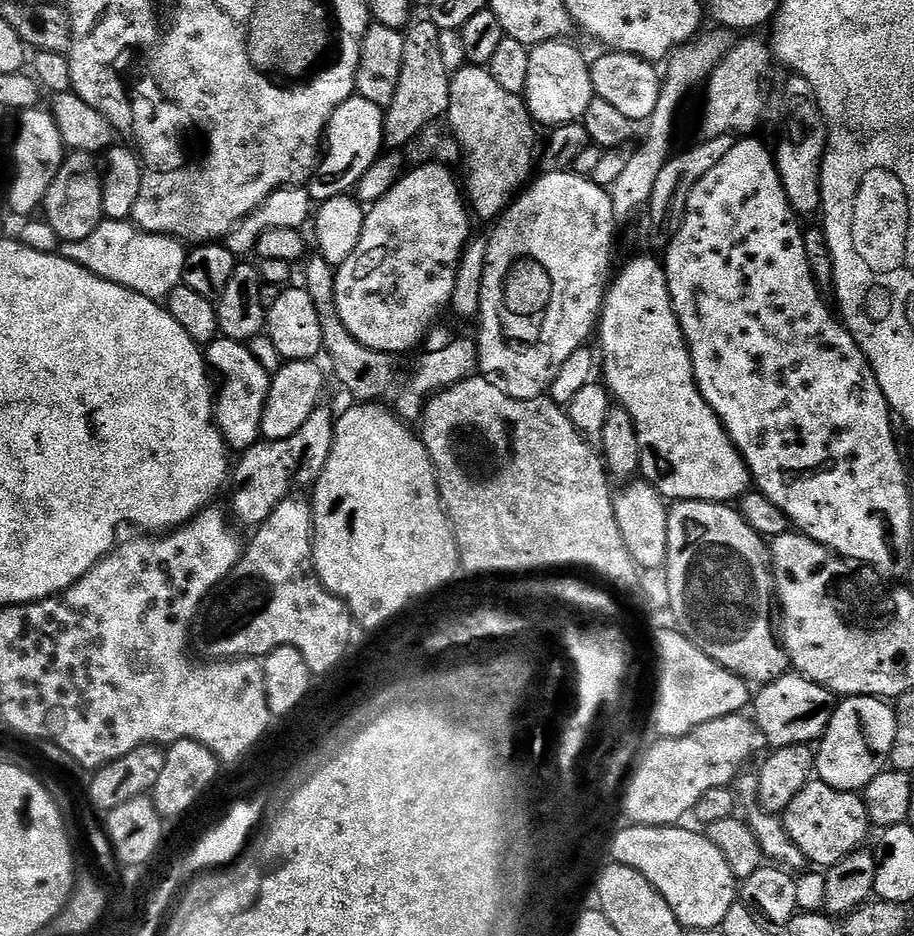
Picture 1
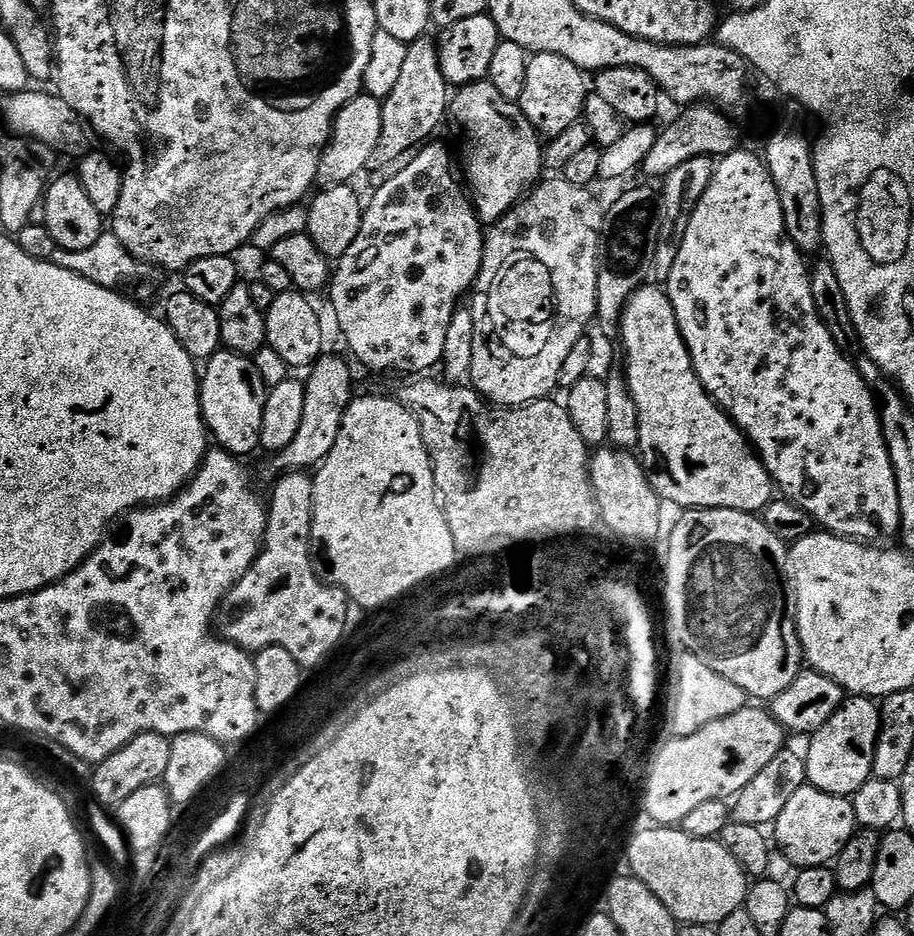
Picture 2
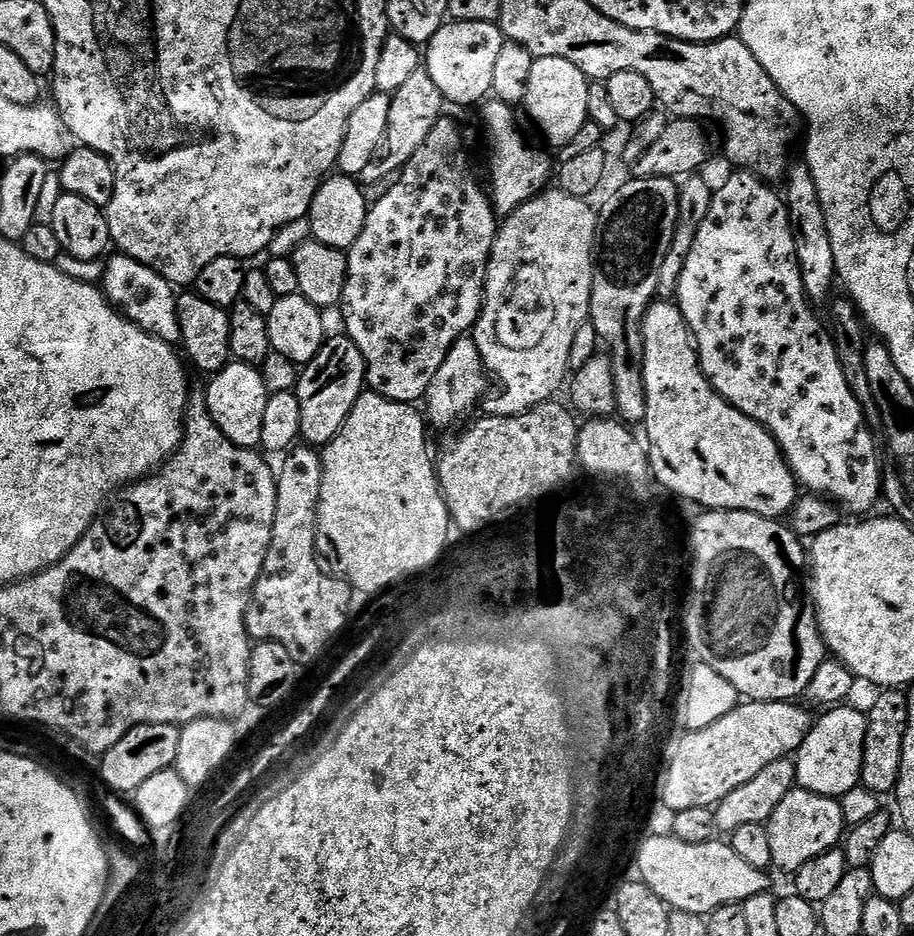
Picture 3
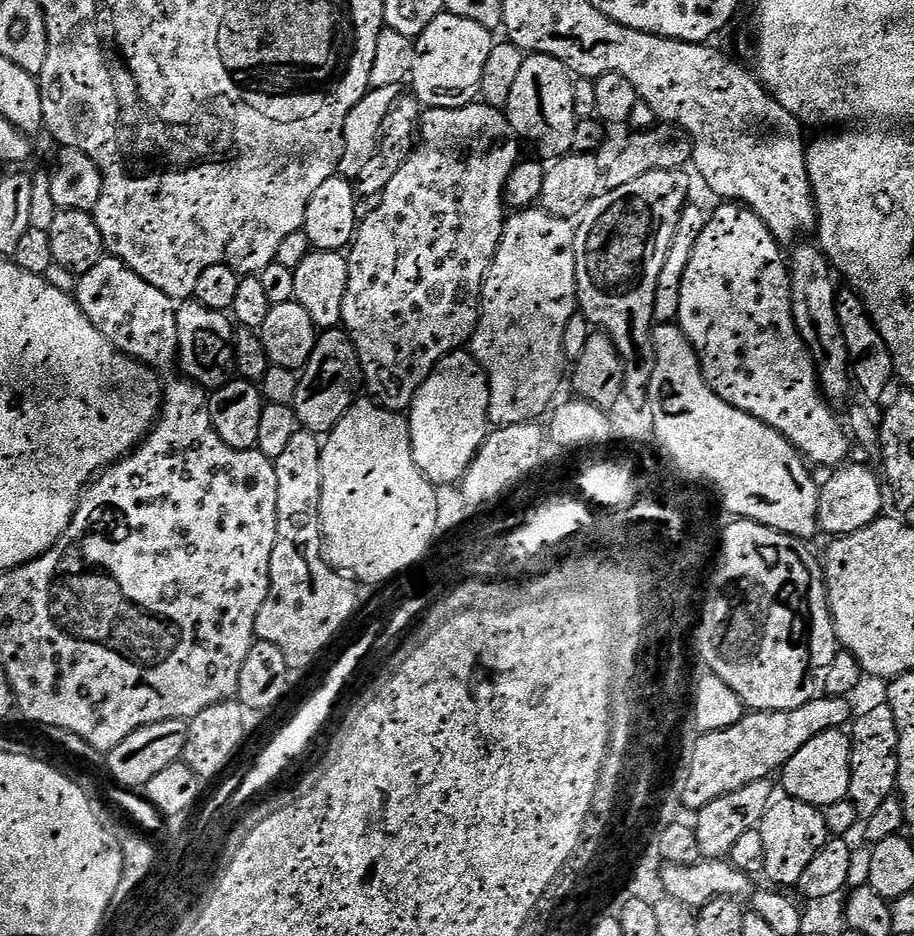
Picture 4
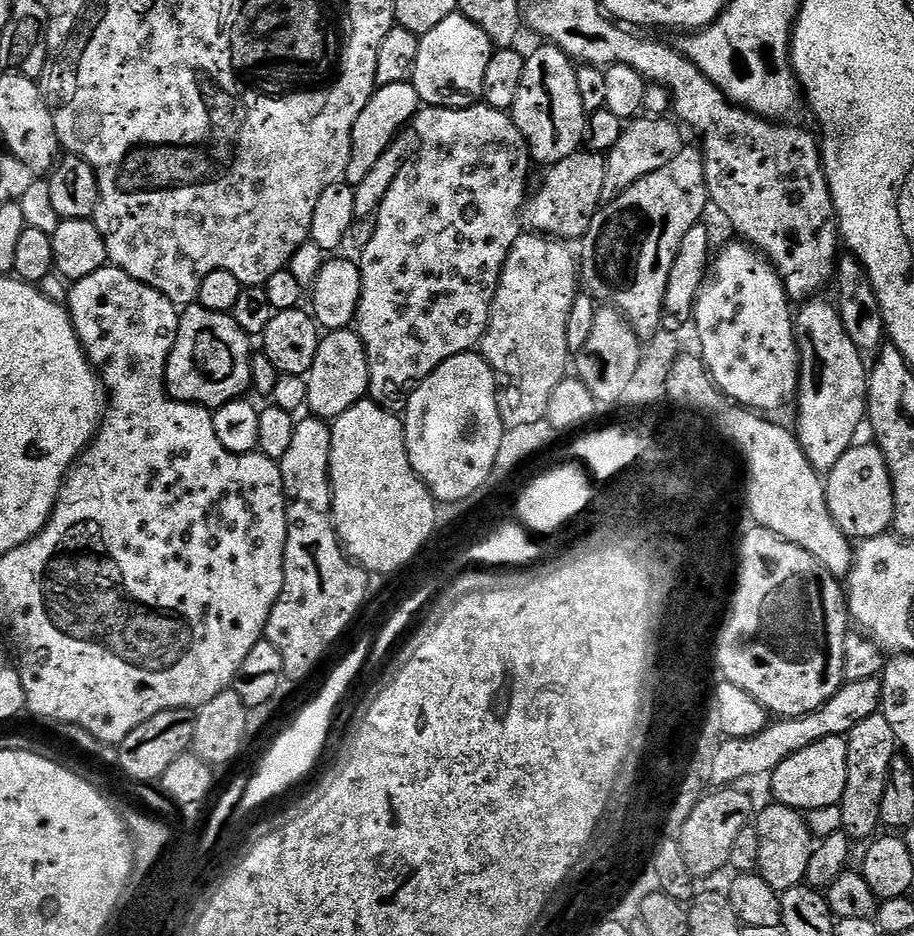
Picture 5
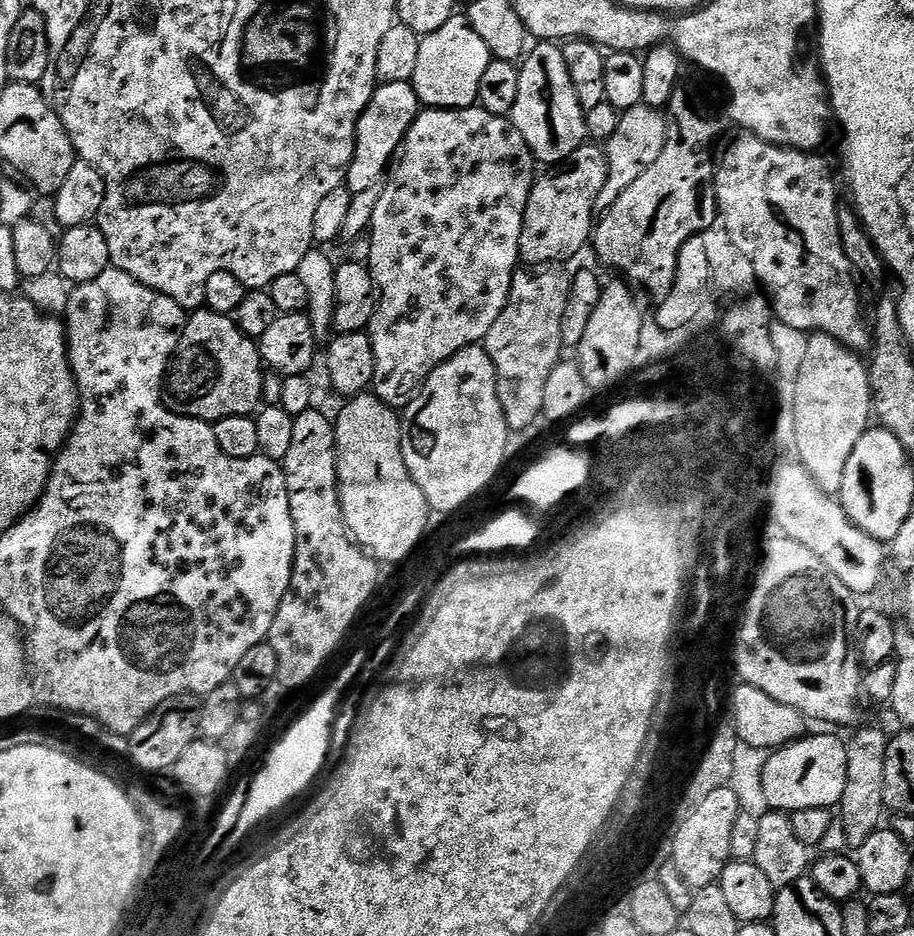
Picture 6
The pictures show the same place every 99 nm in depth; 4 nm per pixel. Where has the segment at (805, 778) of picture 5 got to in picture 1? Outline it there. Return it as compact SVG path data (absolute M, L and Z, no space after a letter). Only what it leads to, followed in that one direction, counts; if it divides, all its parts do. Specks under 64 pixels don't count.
M875 696L841 699L836 705L836 713L830 718L830 726L815 749L815 775L838 790L860 792L877 774L889 767L895 729L896 709L887 699Z

